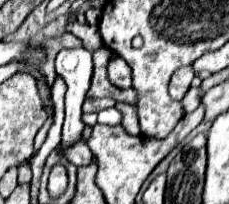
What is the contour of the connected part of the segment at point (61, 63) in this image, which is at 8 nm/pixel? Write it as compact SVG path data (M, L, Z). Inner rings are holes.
M62 49L56 55L56 73L60 77L64 77L68 91L66 91L66 119L64 119L64 127L62 127L62 145L70 145L74 141L80 139L84 123L82 123L82 103L86 99L86 91L91 85L92 78L92 53L88 49Z

